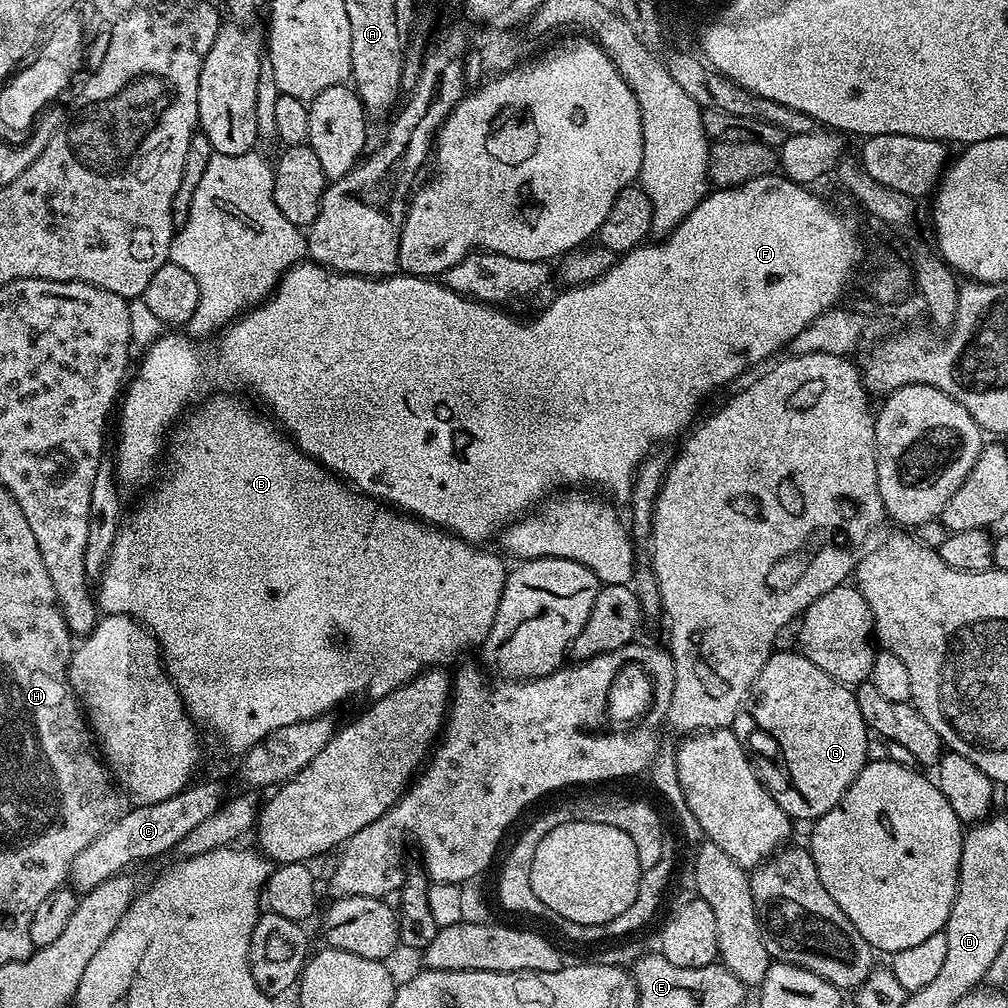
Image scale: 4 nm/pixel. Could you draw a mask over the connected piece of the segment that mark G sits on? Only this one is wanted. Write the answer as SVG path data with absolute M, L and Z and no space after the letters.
M799 650L773 651L752 683L746 701L746 716L747 712L748 720L741 719L734 728L738 742L743 744L762 786L793 821L815 822L819 816L837 807L854 778L869 761L867 742L870 733L862 718L862 710L858 710L855 691L830 678L826 670L818 670L818 666Z

